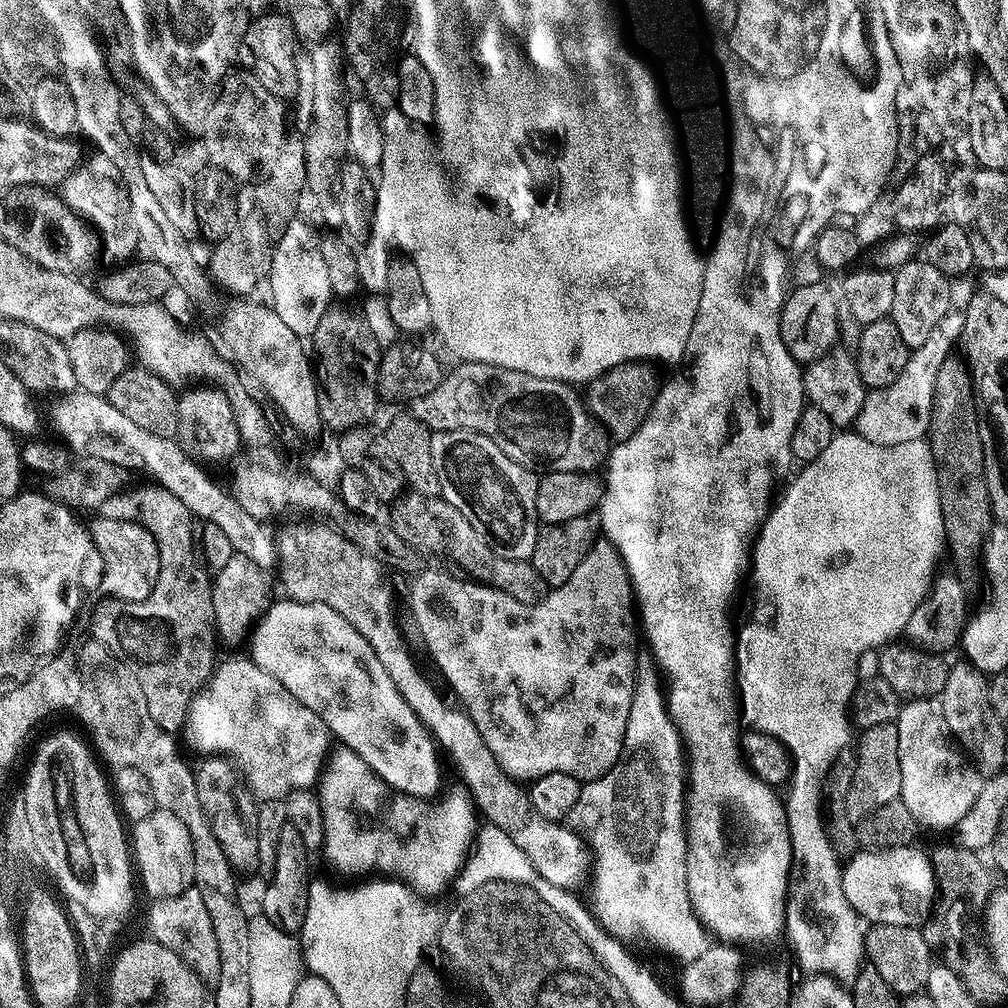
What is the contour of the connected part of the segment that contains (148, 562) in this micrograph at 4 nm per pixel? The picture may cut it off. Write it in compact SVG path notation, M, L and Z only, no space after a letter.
M97 515L95 519L90 524L90 535L95 555L100 555L100 560L104 563L104 573L100 576L103 595L130 602L150 598L150 590L154 590L154 582L160 569L158 542L154 542L150 530L129 520L115 520L102 515Z

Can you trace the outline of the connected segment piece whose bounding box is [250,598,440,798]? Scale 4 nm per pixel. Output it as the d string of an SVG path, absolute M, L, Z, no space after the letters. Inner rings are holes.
M280 598L260 617L250 636L252 652L250 659L266 674L278 678L302 706L314 710L318 718L327 726L329 733L336 736L343 747L348 748L378 778L382 778L395 792L405 792L408 796L432 798L437 795L440 784L440 768L436 762L434 742L428 730L406 706L402 694L390 682L390 674L386 674L386 666L378 662L378 654L372 652L372 647L344 618L325 604L299 604L291 598ZM412 754L421 754L420 762L412 762Z

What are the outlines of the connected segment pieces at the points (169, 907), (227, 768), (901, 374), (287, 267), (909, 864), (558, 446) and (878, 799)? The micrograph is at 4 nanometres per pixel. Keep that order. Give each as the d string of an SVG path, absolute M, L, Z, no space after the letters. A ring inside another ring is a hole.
M191 886L176 897L157 899L148 912L148 928L151 939L157 940L166 950L174 950L185 961L205 986L215 986L220 973L218 942L214 939L214 926L210 926L210 914L202 902L202 894Z
M207 757L195 769L195 785L198 791L198 800L202 810L209 813L212 830L227 861L233 871L238 874L254 871L260 860L260 824L258 822L258 807L255 797L240 781L239 775L232 762L225 757Z
M936 338L927 340L912 356L903 361L891 384L869 391L856 412L854 430L862 430L871 444L894 446L902 442L921 439L927 433L932 413L932 394L937 377L938 360L942 354ZM908 360L908 361L907 361Z
M304 220L292 221L296 226L296 256L272 256L276 264L270 262L270 270L266 277L266 288L272 291L270 307L282 318L289 330L301 338L310 338L322 320L322 314L334 300L330 286L330 274L325 263L325 255L318 252L316 242L312 238L313 229Z
M905 846L902 848L882 848L879 850L860 850L857 851L857 856L852 856L842 868L842 890L846 894L846 902L850 902L853 910L859 914L861 921L867 922L869 925L873 924L889 924L890 926L910 926L911 928L923 925L924 921L928 919L933 907L934 901L937 899L938 893L936 890L936 879L934 878L934 870L932 869L932 862L927 851L919 852L916 846Z
M460 362L457 368L445 371L444 377L422 398L411 401L410 414L419 424L432 432L449 434L471 434L481 441L492 443L491 451L497 457L509 460L520 468L535 474L549 472L586 472L591 473L605 463L606 433L599 423L590 415L585 401L571 384L534 378L530 374L522 374L505 368L495 368L489 364L470 364Z
M895 721L870 726L859 731L856 744L856 765L844 792L844 812L852 822L860 820L886 802L900 799L902 766L898 766L898 730Z

